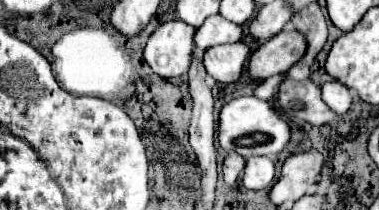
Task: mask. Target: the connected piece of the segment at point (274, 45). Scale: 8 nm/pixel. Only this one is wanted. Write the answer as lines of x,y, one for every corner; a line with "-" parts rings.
283,30
261,44
249,60
249,72
257,80
287,72
307,52
307,38
299,30

